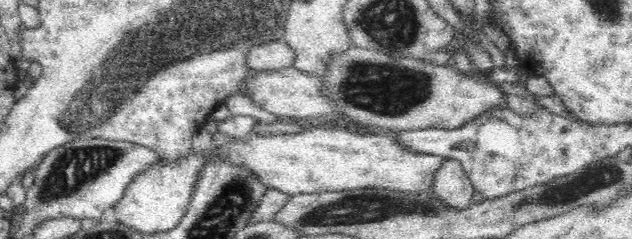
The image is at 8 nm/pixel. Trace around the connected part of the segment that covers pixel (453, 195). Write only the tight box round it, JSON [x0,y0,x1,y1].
[431,158,476,210]

